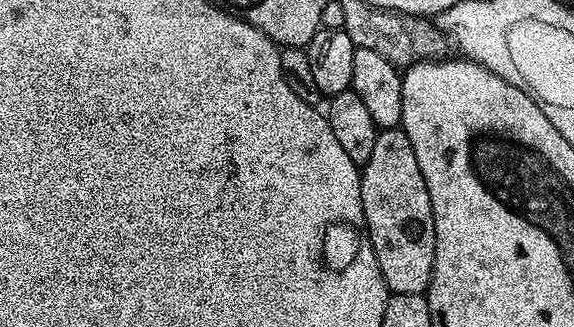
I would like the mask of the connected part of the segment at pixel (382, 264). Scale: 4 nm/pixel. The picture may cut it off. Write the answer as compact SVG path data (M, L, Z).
M381 129L374 139L374 152L370 159L360 169L360 194L362 195L362 211L368 228L368 238L374 247L374 255L378 259L378 267L384 276L384 282L388 284L389 294L394 293L424 293L432 278L432 264L434 263L434 251L436 250L436 232L434 231L434 211L430 207L430 191L426 191L426 179L422 179L422 171L418 167L418 158L414 155L414 147L410 147L410 139L406 139L403 129Z

